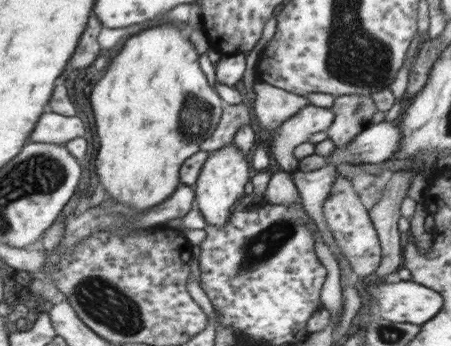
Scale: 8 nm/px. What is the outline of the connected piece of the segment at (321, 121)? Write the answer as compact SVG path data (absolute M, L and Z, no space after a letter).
M308 104L284 121L276 133L270 132L270 151L284 172L293 174L298 169L299 160L292 154L296 146L306 143L315 133L326 132L334 118L330 107Z

